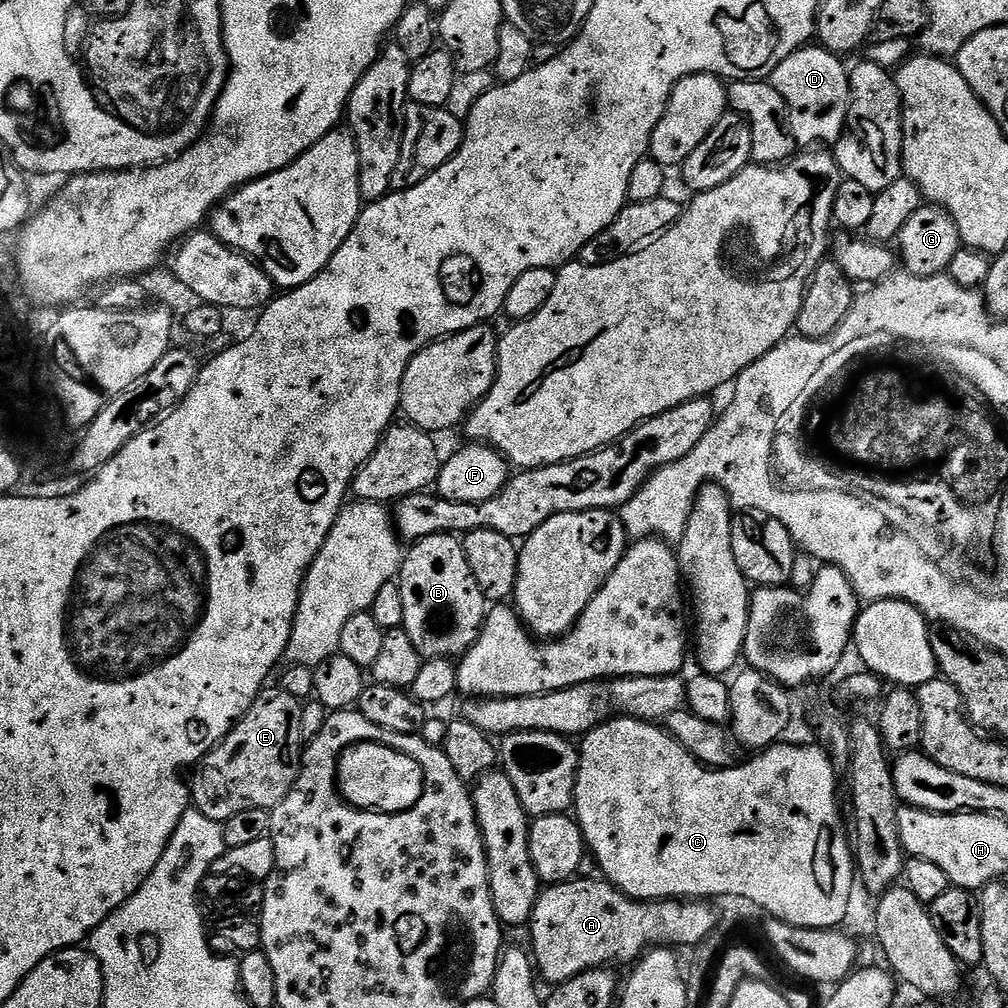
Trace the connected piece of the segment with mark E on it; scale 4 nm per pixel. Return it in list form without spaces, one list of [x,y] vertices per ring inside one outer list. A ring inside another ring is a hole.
[[[279,686],[265,687],[256,697],[250,710],[233,727],[232,731],[195,765],[190,779],[190,800],[195,811],[206,814],[211,820],[225,821],[234,818],[238,810],[254,810],[255,808],[275,808],[278,802],[290,794],[300,770],[300,754],[302,739],[300,731],[304,728],[305,705],[294,694],[286,694]]]

